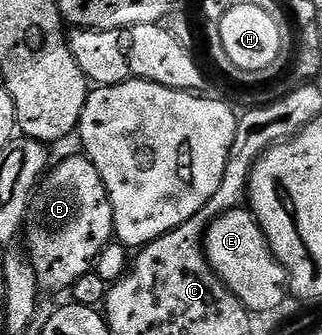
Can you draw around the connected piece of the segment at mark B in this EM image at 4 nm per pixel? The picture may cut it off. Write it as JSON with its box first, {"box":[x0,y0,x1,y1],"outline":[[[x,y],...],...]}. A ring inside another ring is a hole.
{"box":[25,154,115,293],"outline":[[[82,154],[76,156],[67,156],[59,165],[52,167],[47,175],[43,177],[36,193],[29,213],[29,219],[25,225],[25,240],[27,236],[27,248],[25,247],[25,255],[30,260],[33,270],[37,274],[37,282],[40,289],[44,293],[47,292],[63,292],[66,293],[77,282],[77,278],[81,278],[86,272],[92,271],[95,267],[95,260],[101,254],[101,250],[105,250],[105,246],[112,243],[115,234],[115,227],[113,226],[113,206],[109,194],[105,190],[105,182],[101,182],[101,174],[97,174],[97,166],[93,166],[93,162],[88,160]]]}

